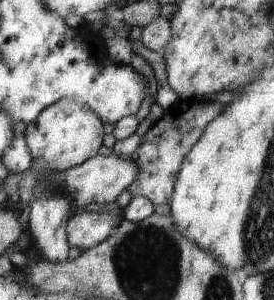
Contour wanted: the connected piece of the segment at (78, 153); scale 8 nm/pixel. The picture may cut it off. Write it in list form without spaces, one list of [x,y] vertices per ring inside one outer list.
[[[63,98],[49,108],[45,108],[35,121],[27,125],[25,131],[28,148],[32,154],[31,167],[36,170],[64,172],[84,164],[95,157],[103,141],[103,122],[88,106],[82,106],[74,98]]]

